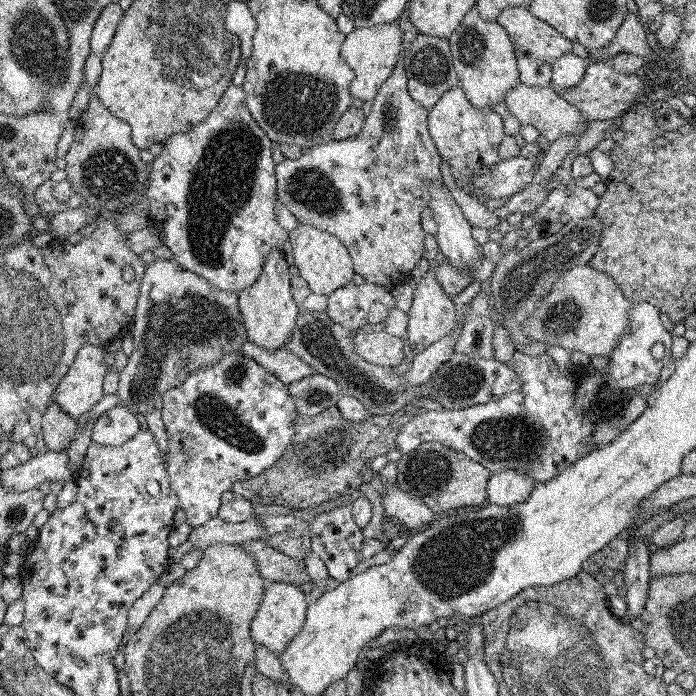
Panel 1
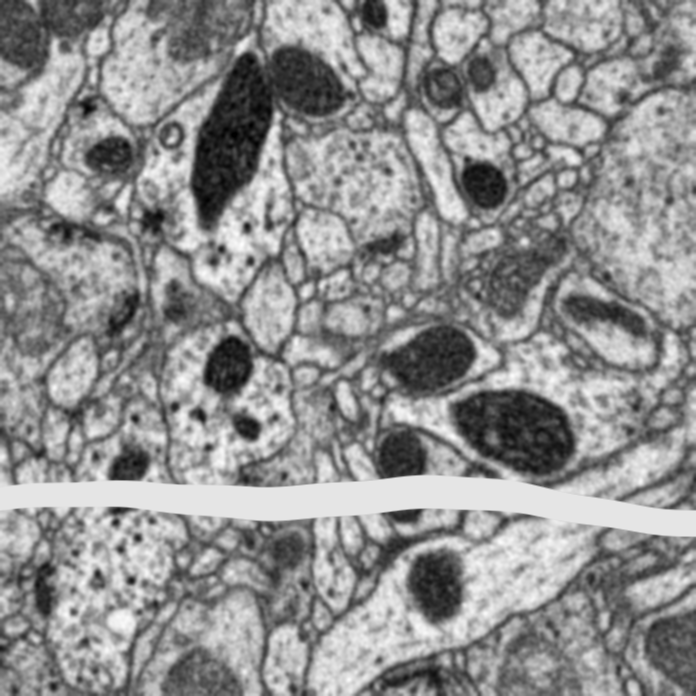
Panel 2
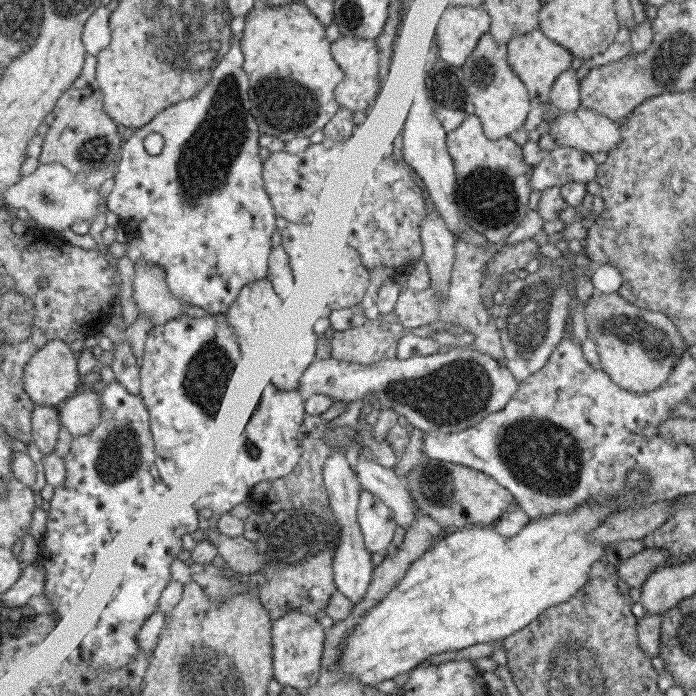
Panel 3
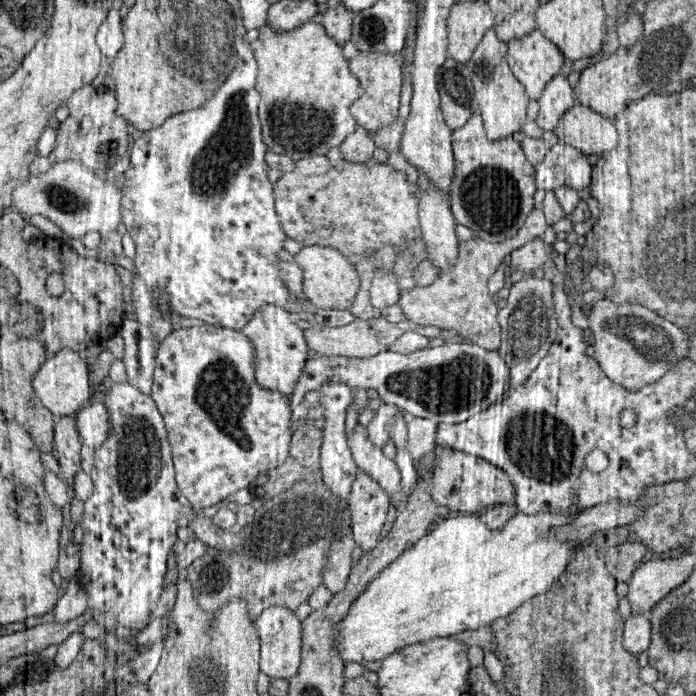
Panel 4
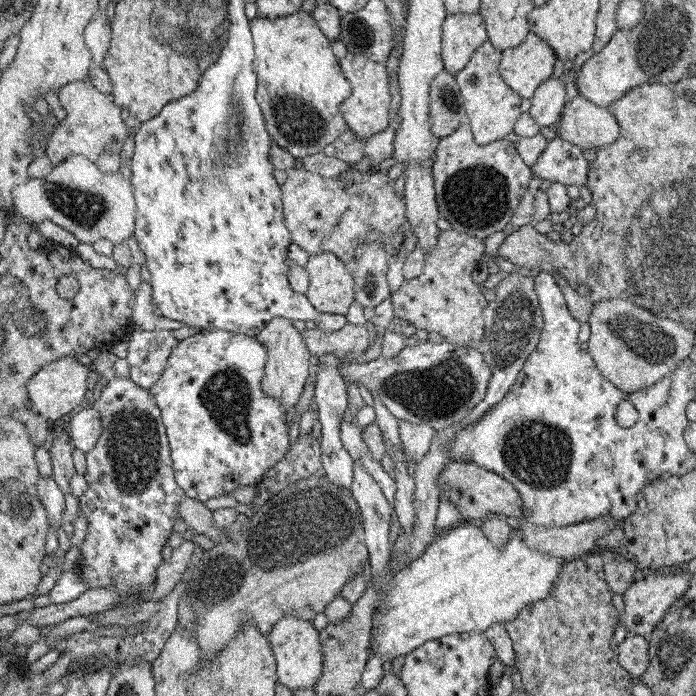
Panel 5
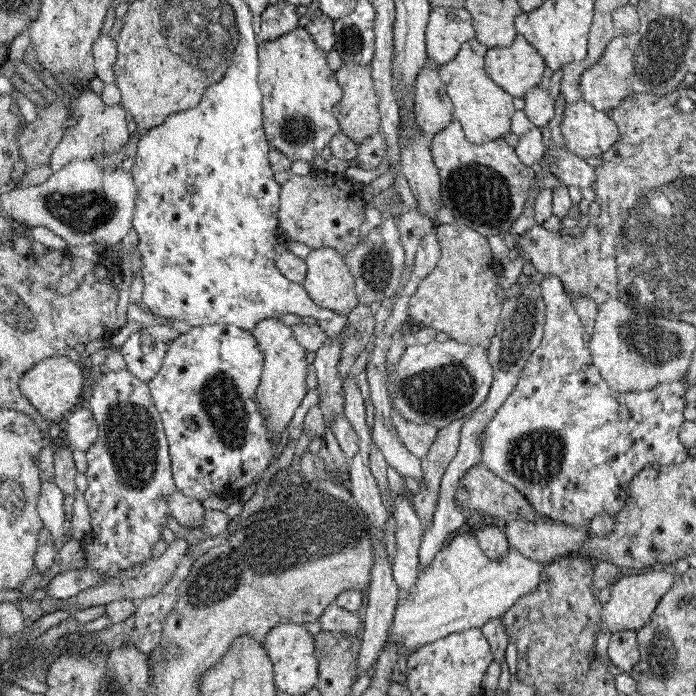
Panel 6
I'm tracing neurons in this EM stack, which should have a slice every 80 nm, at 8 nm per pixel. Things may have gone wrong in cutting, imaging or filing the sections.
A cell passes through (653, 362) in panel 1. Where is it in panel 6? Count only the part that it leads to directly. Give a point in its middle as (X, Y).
(560, 442)

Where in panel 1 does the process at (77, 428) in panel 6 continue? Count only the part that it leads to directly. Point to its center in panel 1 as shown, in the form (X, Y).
(115, 427)

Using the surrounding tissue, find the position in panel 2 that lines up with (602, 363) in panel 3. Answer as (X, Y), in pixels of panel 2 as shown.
(591, 346)

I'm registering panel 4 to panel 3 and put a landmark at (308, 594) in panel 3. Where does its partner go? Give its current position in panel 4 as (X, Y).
(291, 582)

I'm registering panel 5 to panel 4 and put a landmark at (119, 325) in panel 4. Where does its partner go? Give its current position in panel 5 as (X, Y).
(128, 332)

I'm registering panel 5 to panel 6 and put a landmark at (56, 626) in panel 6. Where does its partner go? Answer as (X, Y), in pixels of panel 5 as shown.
(69, 629)

